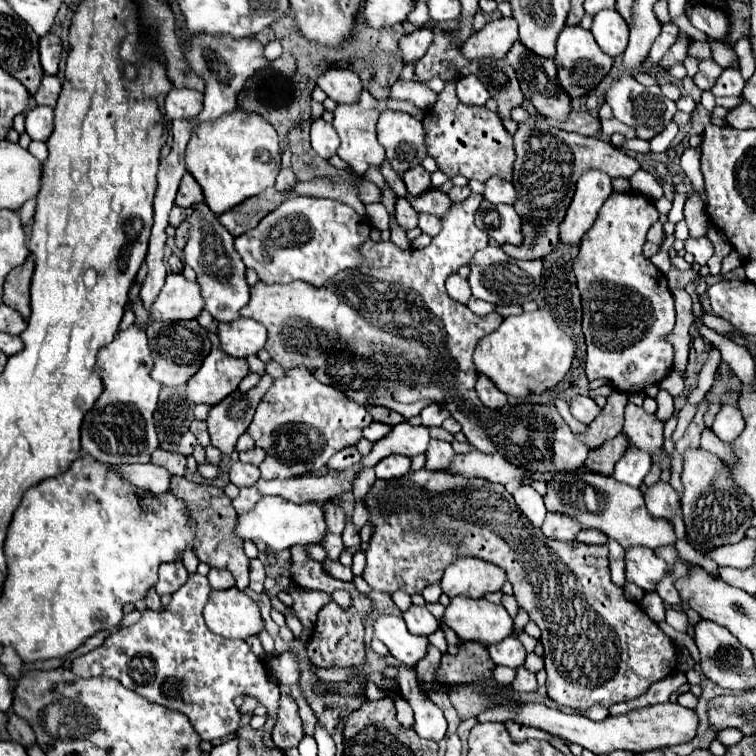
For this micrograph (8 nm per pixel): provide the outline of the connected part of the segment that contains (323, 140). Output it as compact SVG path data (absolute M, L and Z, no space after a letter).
M321 118L315 120L311 124L311 146L323 160L329 160L331 156L335 156L339 150L339 136L335 128Z

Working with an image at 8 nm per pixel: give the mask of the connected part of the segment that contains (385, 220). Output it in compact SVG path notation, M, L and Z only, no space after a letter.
M369 204L367 206L367 218L377 230L387 230L389 228L389 214L383 204Z

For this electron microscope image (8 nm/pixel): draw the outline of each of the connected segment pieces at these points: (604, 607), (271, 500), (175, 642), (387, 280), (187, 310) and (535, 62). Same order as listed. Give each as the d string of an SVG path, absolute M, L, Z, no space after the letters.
M421 468L417 472L409 472L407 476L401 476L397 480L375 480L375 484L371 486L371 490L367 492L365 496L365 508L369 510L369 524L373 526L373 534L371 534L371 542L369 542L369 550L365 550L365 556L367 556L367 566L365 566L365 572L363 572L363 580L373 588L373 590L379 590L379 592L385 592L385 594L393 594L397 590L403 590L407 592L409 596L413 594L421 594L425 586L429 584L435 584L435 582L441 582L441 576L445 572L445 568L459 556L475 556L475 558L483 558L487 562L493 562L497 566L501 566L505 572L507 572L507 580L513 584L513 596L517 598L519 606L523 606L529 614L529 618L541 628L541 644L545 648L545 670L547 670L547 694L551 700L555 700L561 708L565 710L579 710L579 712L585 712L593 706L613 706L617 702L627 702L627 700L635 700L639 698L641 694L645 694L649 690L649 686L653 682L659 682L663 678L667 678L669 674L673 674L677 670L677 650L675 650L675 644L671 638L667 638L659 628L657 624L645 614L645 610L641 608L641 604L637 602L631 602L625 598L623 594L623 588L617 586L613 580L611 580L611 572L609 572L609 550L605 544L599 544L599 546L587 546L587 544L579 544L579 542L559 542L559 540L551 540L551 538L545 538L543 532L539 528L535 528L525 516L523 512L517 508L513 496L505 490L503 484L495 484L495 482L489 482L485 478L465 478L461 474L449 474L449 472L435 472L435 470L427 470L427 468Z
M267 496L255 504L255 508L237 518L233 536L251 542L263 542L269 550L281 552L295 544L317 544L325 534L323 508L319 504L293 504L279 496Z
M189 574L189 580L173 592L163 612L145 610L137 624L113 632L99 648L75 658L71 670L81 678L117 678L143 698L185 714L195 732L207 742L235 734L239 710L233 700L235 696L251 694L267 708L263 741L266 746L273 746L271 730L277 717L279 686L269 678L265 662L243 640L217 636L205 626L203 606L209 592L211 586L205 576Z
M471 194L459 204L453 202L447 216L441 216L441 232L423 250L405 252L393 242L365 242L361 246L361 254L365 256L363 268L339 272L323 288L315 288L307 282L257 282L251 288L251 300L241 310L241 316L253 318L267 328L265 350L285 370L305 364L321 384L345 392L345 396L361 406L379 404L411 418L419 416L425 406L439 404L463 426L467 440L483 454L501 454L507 462L527 470L531 476L579 470L589 456L589 448L575 438L553 404L507 404L501 410L491 410L475 392L477 370L471 360L473 348L481 336L499 328L503 316L497 312L487 316L473 314L447 294L443 280L455 274L463 264L469 264L473 254L487 246L489 236L473 224L481 200L481 194Z
M169 274L151 308L151 314L155 320L191 320L203 310L199 284L189 282L183 274Z
M515 40L515 44L511 46L511 50L507 52L505 60L517 72L519 82L521 82L521 90L523 90L525 98L537 108L539 114L543 114L545 118L555 118L559 122L567 120L567 114L571 110L569 108L571 98L563 92L563 88L557 82L557 68L555 68L555 64L553 64L551 58L541 58L541 56L529 54L529 50L519 40Z

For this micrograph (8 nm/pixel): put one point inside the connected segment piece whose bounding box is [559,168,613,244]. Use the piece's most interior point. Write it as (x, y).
(593, 187)

